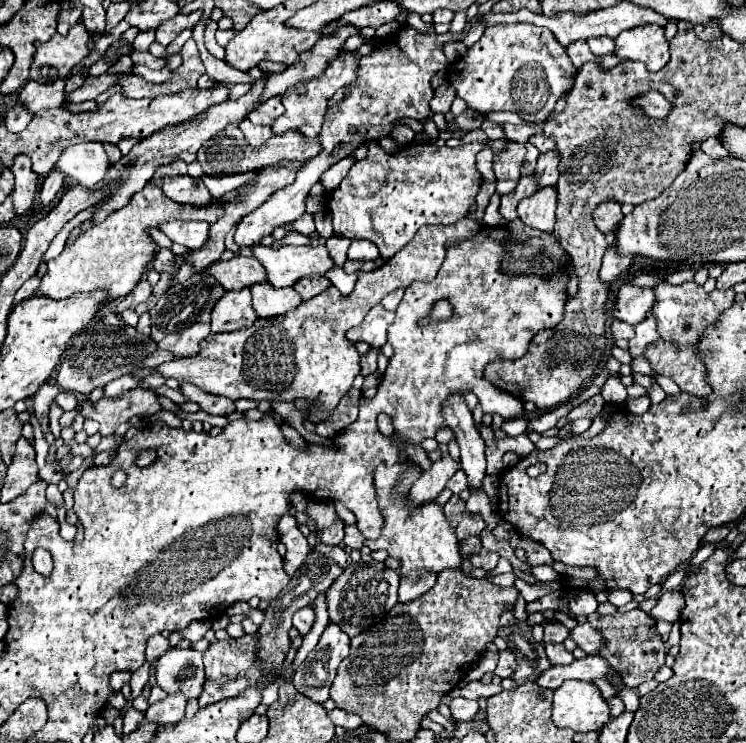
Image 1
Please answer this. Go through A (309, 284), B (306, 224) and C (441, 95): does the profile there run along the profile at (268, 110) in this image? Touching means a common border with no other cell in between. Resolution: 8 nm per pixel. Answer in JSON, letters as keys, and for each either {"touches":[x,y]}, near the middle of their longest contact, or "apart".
{"A":"apart","B":"apart","C":"apart"}

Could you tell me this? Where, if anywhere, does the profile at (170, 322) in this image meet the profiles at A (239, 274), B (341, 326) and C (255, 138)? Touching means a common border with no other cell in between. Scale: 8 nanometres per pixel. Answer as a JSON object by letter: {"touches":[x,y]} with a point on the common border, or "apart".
{"A":{"touches":[217,280]},"B":{"touches":[198,350]},"C":"apart"}

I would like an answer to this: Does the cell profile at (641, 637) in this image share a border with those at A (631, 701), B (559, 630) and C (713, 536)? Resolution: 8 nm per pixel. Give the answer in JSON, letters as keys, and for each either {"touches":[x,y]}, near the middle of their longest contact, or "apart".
{"A":{"touches":[627,685]},"B":"apart","C":"apart"}

